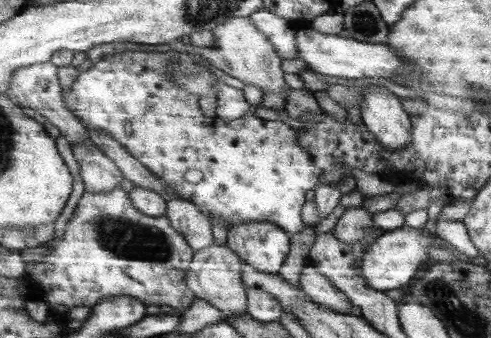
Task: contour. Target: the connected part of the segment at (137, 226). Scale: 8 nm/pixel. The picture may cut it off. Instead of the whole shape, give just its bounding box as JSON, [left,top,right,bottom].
[24,188,196,318]

